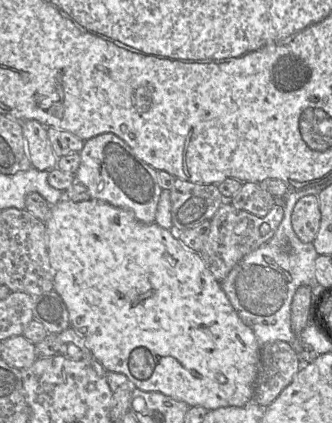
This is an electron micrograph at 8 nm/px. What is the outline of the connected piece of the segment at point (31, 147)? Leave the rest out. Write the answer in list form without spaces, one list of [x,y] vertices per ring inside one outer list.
[[[36,120],[19,121],[22,123],[23,135],[33,168],[50,171],[57,165],[55,155],[48,138],[47,128]]]

